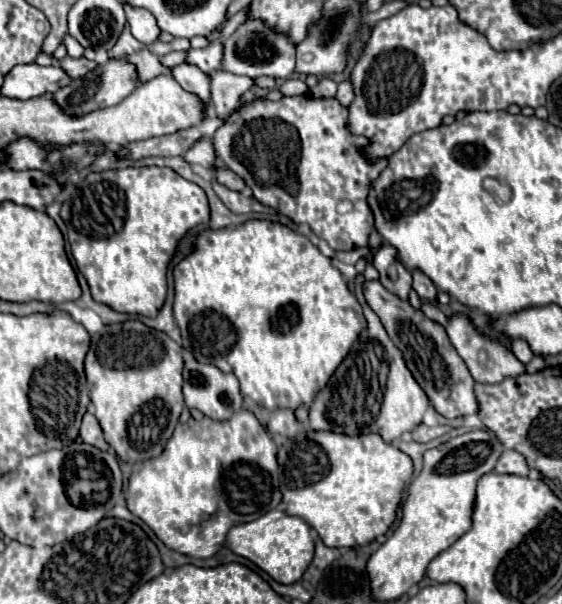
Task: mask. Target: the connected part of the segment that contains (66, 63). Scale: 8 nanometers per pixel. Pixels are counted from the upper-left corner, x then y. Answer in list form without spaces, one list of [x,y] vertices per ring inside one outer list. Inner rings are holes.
[[[64,56],[62,60],[58,60],[58,66],[62,70],[66,70],[66,74],[76,80],[76,78],[82,78],[88,70],[92,70],[96,66],[96,62],[90,62],[86,60],[84,56],[82,58],[70,58],[70,56]]]

